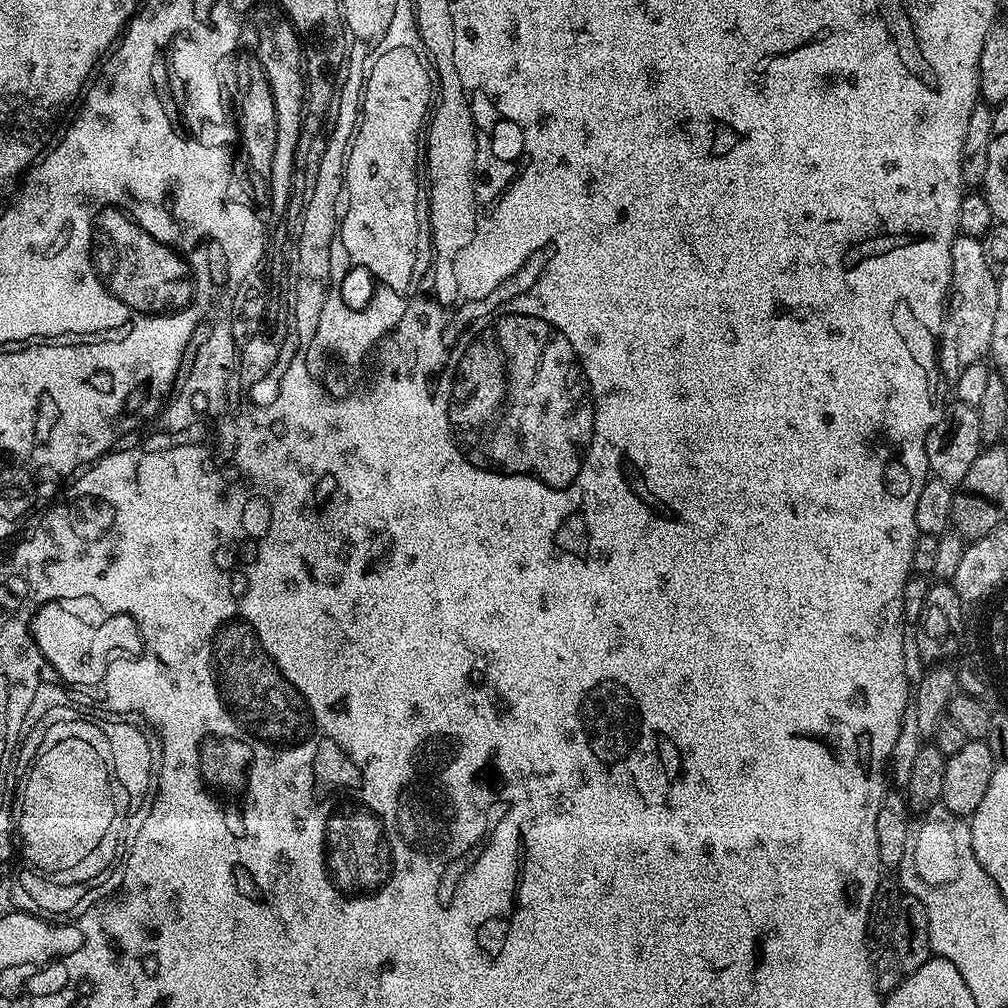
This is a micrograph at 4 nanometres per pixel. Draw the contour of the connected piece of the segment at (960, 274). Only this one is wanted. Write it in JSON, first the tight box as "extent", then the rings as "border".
{"extent":[938,235,998,382],"border":[[[957,235],[950,250],[952,286],[946,301],[944,326],[938,337],[938,363],[945,381],[955,382],[966,366],[981,363],[989,355],[994,334],[994,314],[998,314],[997,273],[990,270],[982,255],[979,236]]]}

